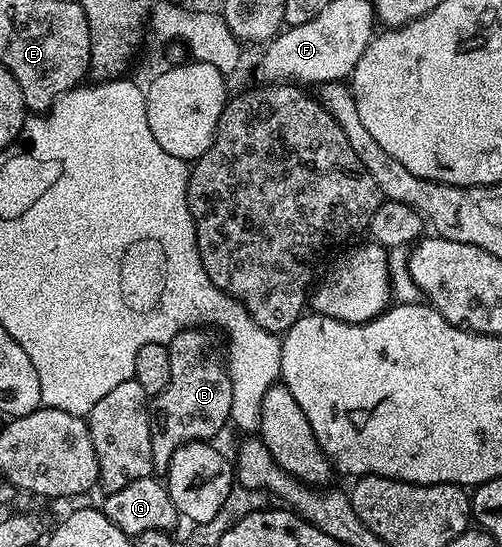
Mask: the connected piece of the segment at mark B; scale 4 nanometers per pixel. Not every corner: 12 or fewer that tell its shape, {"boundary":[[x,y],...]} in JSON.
{"boundary":[[213,328],[168,343],[172,379],[150,405],[152,463],[170,466],[230,421],[232,383]]}

